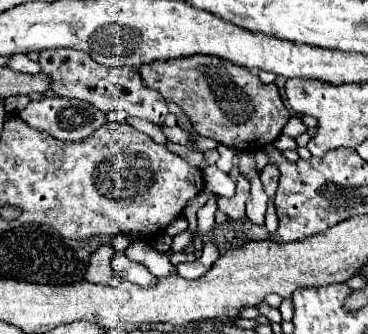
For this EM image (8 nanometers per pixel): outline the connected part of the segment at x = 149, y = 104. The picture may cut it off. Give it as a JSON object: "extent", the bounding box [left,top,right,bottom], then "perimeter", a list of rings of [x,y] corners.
{"extent":[39,48,169,126],"perimeter":[[[73,48],[43,50],[39,54],[39,64],[41,64],[41,72],[51,76],[51,80],[53,80],[51,90],[57,96],[91,102],[95,108],[99,108],[103,112],[125,110],[129,116],[145,118],[145,120],[159,124],[159,126],[163,124],[165,116],[169,114],[165,98],[159,92],[147,88],[141,82],[139,72],[133,66],[123,66],[123,68],[101,66],[89,54],[85,54],[81,50],[73,50]]]}

